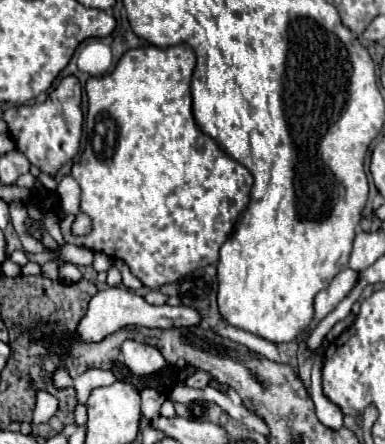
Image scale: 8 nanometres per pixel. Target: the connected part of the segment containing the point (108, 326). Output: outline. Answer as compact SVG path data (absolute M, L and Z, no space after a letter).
M114 286L110 290L102 290L98 292L90 304L88 304L88 312L82 316L78 328L76 328L76 336L80 342L102 342L106 336L114 334L116 330L124 328L124 326L146 326L146 328L190 328L190 326L196 326L202 322L202 316L198 310L194 308L188 308L188 306L168 306L168 304L162 304L162 306L152 306L148 304L142 296L134 294L132 290L128 288L120 288L120 286Z

